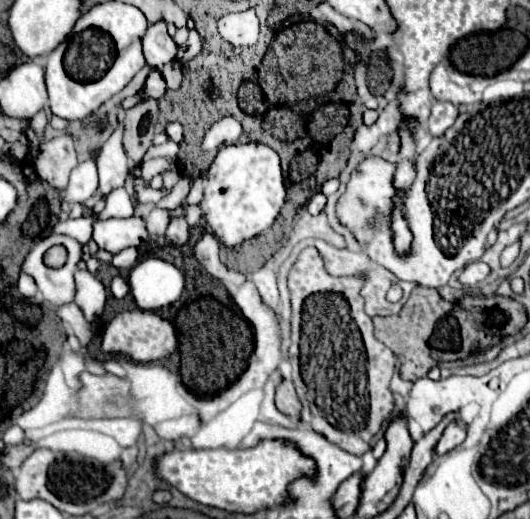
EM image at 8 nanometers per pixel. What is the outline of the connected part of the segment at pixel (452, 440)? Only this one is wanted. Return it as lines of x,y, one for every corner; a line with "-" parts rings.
449,423
441,435
441,439
435,445
435,453
437,455
445,455
451,449
455,449
457,445
461,445
465,439
465,427
457,425
457,423

